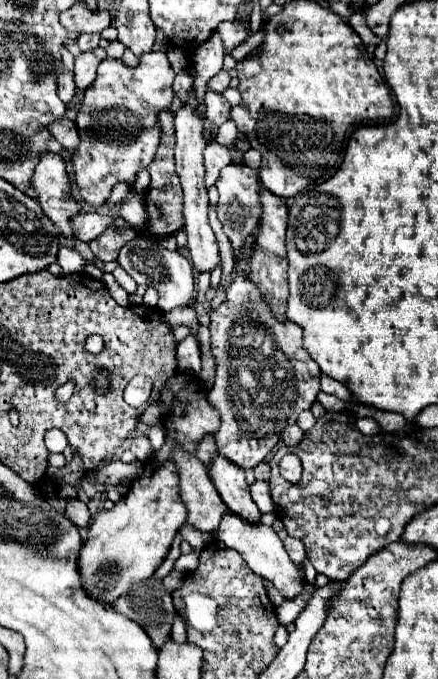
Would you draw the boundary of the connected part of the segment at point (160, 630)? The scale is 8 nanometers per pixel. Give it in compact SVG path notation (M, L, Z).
M129 589L127 593L123 593L123 597L115 601L113 609L139 623L157 649L161 649L171 637L175 607L167 589L159 589L159 593L145 593L145 589Z

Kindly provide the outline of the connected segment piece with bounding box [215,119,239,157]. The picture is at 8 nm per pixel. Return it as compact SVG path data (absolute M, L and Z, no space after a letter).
M229 119L227 123L223 123L217 133L217 137L215 137L215 141L217 143L221 143L221 145L225 145L225 147L229 147L230 154L233 157L237 157L239 153L237 153L237 149L235 149L235 139L237 139L238 129L235 129L235 123Z

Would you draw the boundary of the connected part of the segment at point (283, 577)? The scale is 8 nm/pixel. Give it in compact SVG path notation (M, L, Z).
M227 513L223 517L219 529L215 531L215 535L219 537L219 541L225 543L225 547L239 551L241 557L245 559L245 563L249 565L249 569L255 575L271 581L285 599L295 599L297 595L301 595L301 591L305 587L305 573L301 571L301 567L297 567L289 559L287 551L283 549L281 539L277 537L277 533L271 527L267 527L263 523L259 523L259 525L247 525L247 521L239 521L239 517L235 517L233 513Z

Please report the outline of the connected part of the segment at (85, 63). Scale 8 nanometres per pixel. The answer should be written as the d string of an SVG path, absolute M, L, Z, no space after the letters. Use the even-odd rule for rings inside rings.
M101 47L77 55L77 59L75 59L75 85L77 85L77 89L87 89L95 81L95 71L105 57L107 57L107 53Z

